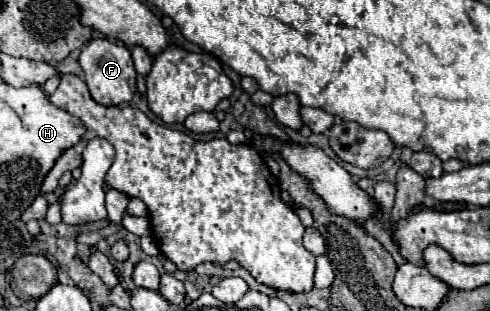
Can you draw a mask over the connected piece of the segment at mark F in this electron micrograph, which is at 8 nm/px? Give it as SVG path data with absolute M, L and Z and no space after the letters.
M93 39L89 45L83 47L79 55L79 65L85 73L85 83L91 91L91 97L101 105L119 105L133 99L133 93L137 91L137 71L133 67L131 53L125 45L117 45L109 39Z

